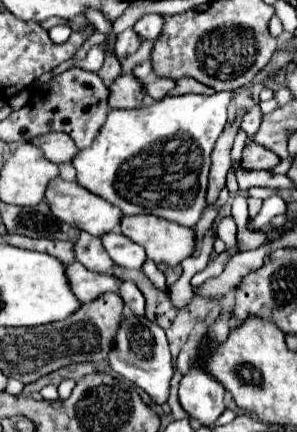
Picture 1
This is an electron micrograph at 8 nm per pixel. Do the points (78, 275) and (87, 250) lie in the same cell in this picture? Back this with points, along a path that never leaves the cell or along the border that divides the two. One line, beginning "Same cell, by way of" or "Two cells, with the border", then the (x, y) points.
Two cells, with the border (76, 260), (79, 263), (82, 263), (87, 269), (89, 269), (89, 271), (109, 275), (113, 274)

